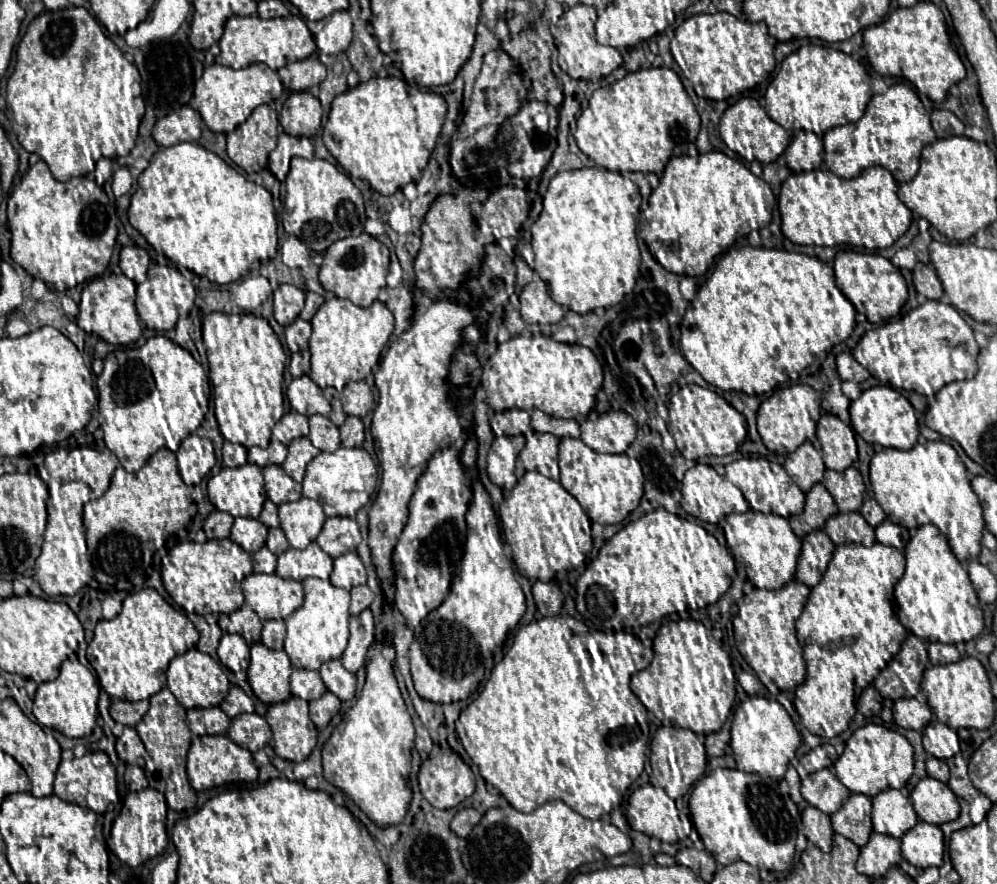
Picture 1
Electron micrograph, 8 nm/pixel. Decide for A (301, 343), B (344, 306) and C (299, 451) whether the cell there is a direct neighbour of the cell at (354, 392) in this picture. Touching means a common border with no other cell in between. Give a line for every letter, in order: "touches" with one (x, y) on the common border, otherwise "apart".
A: apart
B: touches (350, 381)
C: apart

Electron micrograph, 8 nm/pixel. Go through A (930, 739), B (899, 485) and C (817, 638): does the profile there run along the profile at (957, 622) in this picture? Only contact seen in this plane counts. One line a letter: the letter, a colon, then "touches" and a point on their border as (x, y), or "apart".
A: apart
B: touches (945, 537)
C: touches (893, 596)

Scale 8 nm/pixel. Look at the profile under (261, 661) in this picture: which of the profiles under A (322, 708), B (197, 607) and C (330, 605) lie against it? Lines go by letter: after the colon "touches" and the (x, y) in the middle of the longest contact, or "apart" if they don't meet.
A: apart
B: apart
C: touches (288, 658)

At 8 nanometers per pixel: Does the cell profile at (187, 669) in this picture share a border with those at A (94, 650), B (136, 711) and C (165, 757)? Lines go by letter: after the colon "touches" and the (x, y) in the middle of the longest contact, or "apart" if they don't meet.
A: touches (172, 659)
B: apart
C: touches (175, 698)

